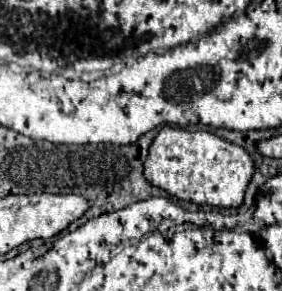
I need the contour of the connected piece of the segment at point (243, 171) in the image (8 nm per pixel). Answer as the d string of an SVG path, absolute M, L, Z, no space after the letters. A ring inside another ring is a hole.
M164 127L158 133L144 163L144 177L152 185L178 199L224 209L236 209L244 203L244 193L252 175L254 159L244 147L208 131L184 131L174 127Z

